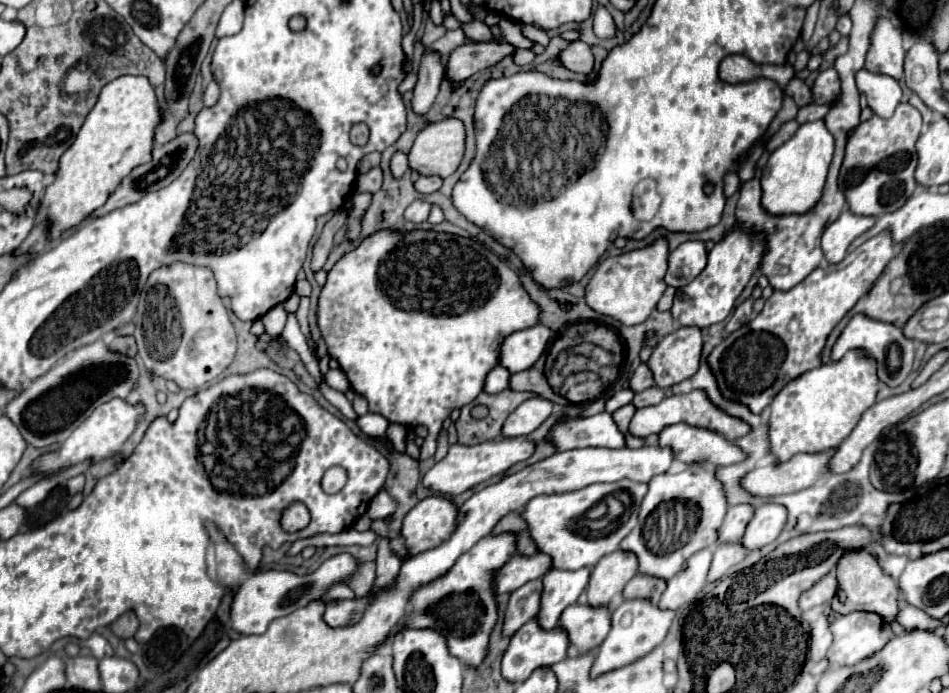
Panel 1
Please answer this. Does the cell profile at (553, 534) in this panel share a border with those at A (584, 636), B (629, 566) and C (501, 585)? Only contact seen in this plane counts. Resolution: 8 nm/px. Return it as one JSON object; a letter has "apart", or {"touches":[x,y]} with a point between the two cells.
{"A":"apart","B":{"touches":[604,556]},"C":{"touches":[548,556]}}

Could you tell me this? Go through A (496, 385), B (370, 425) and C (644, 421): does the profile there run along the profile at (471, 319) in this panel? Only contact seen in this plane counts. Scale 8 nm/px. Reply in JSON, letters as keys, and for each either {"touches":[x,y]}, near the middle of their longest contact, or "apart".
{"A":{"touches":[486,375]},"B":{"touches":[380,414]},"C":"apart"}

